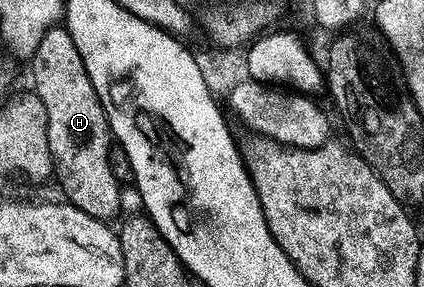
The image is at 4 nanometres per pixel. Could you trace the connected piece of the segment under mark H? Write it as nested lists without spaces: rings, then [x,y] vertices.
[[[57,26],[46,30],[46,34],[42,34],[42,40],[38,42],[36,53],[30,58],[31,64],[32,80],[36,83],[34,91],[38,98],[42,98],[42,106],[46,106],[54,180],[55,183],[60,183],[60,188],[64,191],[63,199],[94,218],[105,222],[111,221],[113,219],[111,216],[120,208],[120,192],[122,192],[122,186],[110,170],[110,158],[108,157],[114,137],[112,129],[108,126],[102,102],[90,82],[90,74],[86,74],[82,54],[78,54],[78,46],[74,46],[74,38],[70,38],[67,27]]]

